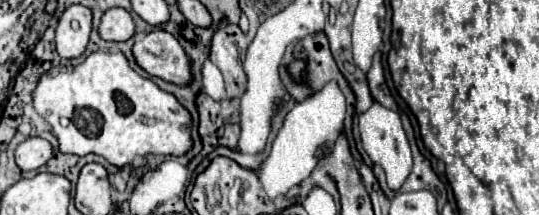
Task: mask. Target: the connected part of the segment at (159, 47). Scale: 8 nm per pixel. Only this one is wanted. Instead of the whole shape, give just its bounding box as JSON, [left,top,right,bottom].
[133,28,191,84]

